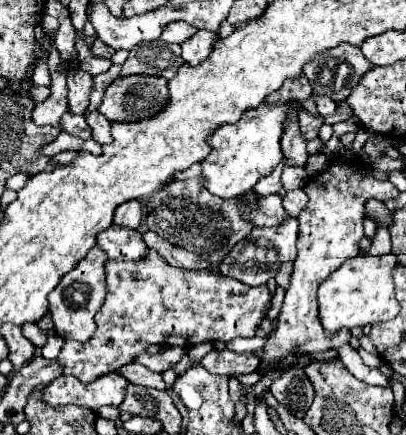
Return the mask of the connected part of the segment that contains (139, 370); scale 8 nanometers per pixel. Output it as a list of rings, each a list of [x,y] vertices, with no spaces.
[[[137,362],[127,364],[127,366],[119,368],[119,370],[117,370],[117,374],[119,374],[119,376],[123,376],[123,378],[127,378],[127,380],[129,380],[129,382],[133,382],[133,384],[141,384],[141,386],[149,386],[149,388],[165,390],[165,382],[163,382],[161,374],[151,372],[151,370],[149,370],[149,368],[145,368],[143,364],[137,364]]]

